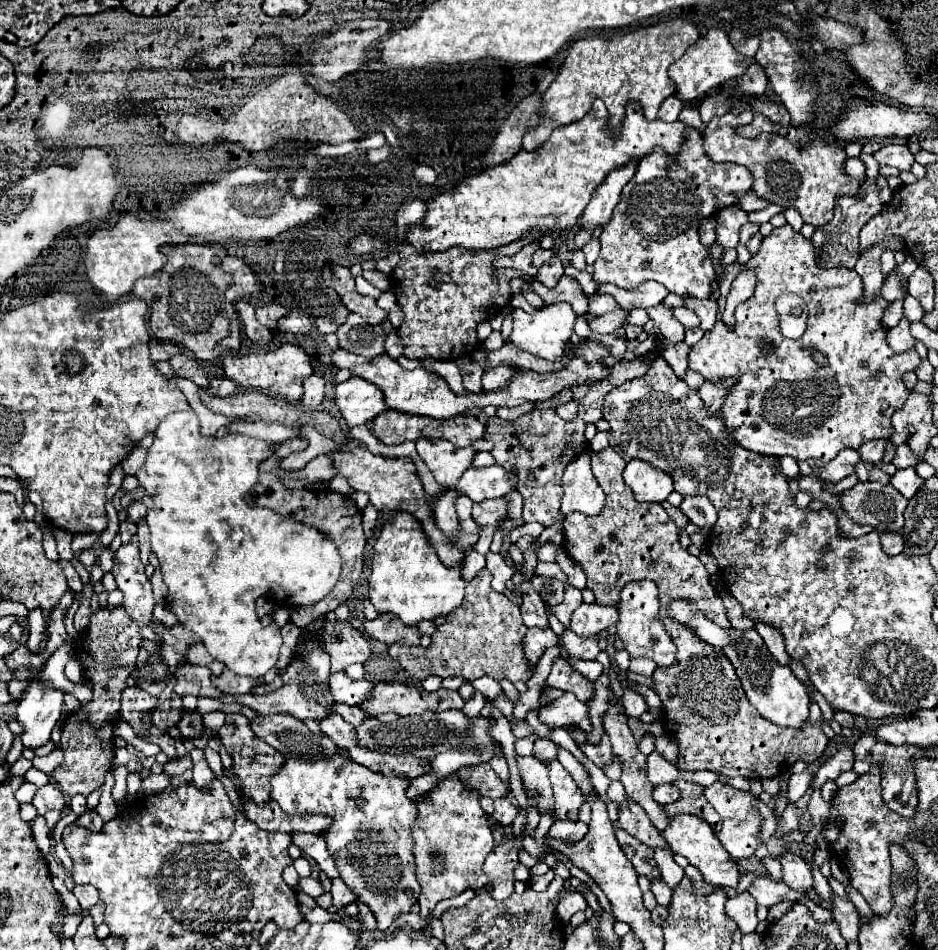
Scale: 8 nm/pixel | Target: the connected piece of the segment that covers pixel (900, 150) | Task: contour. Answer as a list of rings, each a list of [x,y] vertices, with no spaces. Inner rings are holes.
[[[884,145],[880,151],[874,153],[880,165],[892,165],[900,171],[910,171],[914,163],[914,155],[908,151],[906,145]]]

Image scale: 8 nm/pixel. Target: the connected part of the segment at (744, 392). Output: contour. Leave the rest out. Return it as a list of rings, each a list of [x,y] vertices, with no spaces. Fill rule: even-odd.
[[[788,223],[774,229],[762,241],[760,251],[746,265],[740,265],[736,261],[724,267],[718,287],[718,307],[724,307],[730,285],[742,271],[754,271],[758,283],[754,295],[736,307],[734,327],[728,327],[718,317],[714,329],[706,331],[704,337],[688,353],[688,367],[700,373],[706,381],[716,385],[726,379],[736,379],[736,383],[728,389],[722,405],[722,421],[730,437],[744,449],[774,457],[788,455],[798,461],[810,457],[830,461],[844,447],[858,449],[866,441],[890,437],[894,433],[890,417],[906,403],[910,395],[902,383],[902,375],[906,371],[916,371],[922,359],[914,349],[906,353],[894,353],[888,347],[886,327],[882,325],[882,315],[888,307],[888,301],[878,297],[874,303],[858,303],[864,289],[860,275],[854,269],[846,267],[820,267],[812,241],[806,239],[802,233],[796,233]],[[781,295],[797,295],[807,307],[807,327],[800,339],[786,339],[781,333],[774,309],[774,303]],[[812,347],[820,349],[826,355],[828,367],[818,367],[812,361]],[[878,371],[882,373],[880,379],[876,379]]]

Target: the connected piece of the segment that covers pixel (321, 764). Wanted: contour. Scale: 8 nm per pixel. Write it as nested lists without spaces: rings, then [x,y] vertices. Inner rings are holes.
[[[334,757],[324,761],[304,761],[304,759],[288,759],[280,773],[270,777],[270,799],[276,801],[282,811],[288,815],[302,813],[318,813],[332,817],[332,823],[322,837],[328,845],[328,853],[338,863],[340,879],[356,893],[358,901],[370,907],[378,921],[378,929],[388,929],[398,913],[408,913],[412,903],[416,901],[414,887],[420,887],[414,873],[414,841],[412,841],[412,825],[418,813],[418,799],[410,799],[406,789],[410,785],[404,777],[388,777],[382,773],[374,773],[350,759]]]

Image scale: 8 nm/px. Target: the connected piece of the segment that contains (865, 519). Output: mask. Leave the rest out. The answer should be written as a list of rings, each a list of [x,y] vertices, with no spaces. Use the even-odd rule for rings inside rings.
[[[858,483],[838,493],[840,507],[858,525],[872,525],[878,533],[900,533],[904,527],[904,499],[892,485]]]

